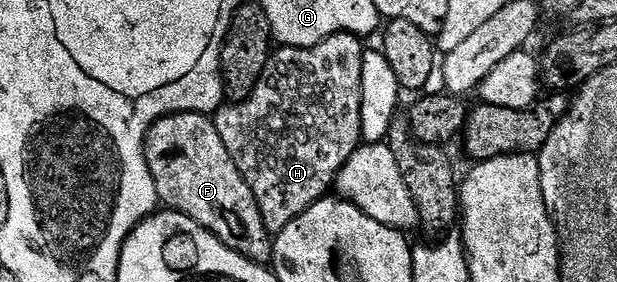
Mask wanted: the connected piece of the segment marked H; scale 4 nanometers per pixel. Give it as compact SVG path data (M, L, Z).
M339 32L330 38L326 38L321 44L313 48L277 47L269 56L266 70L258 78L252 93L239 103L225 103L215 113L214 119L218 134L222 134L222 142L226 142L226 150L230 150L230 158L234 162L234 166L238 166L242 178L246 178L246 182L250 186L250 190L258 204L262 222L269 234L275 234L282 231L286 226L290 226L290 222L294 222L294 218L302 215L311 204L329 195L333 191L336 175L342 170L345 162L354 155L356 149L361 147L362 58L366 48L365 45L360 44L363 44L361 37L353 36L350 32Z

